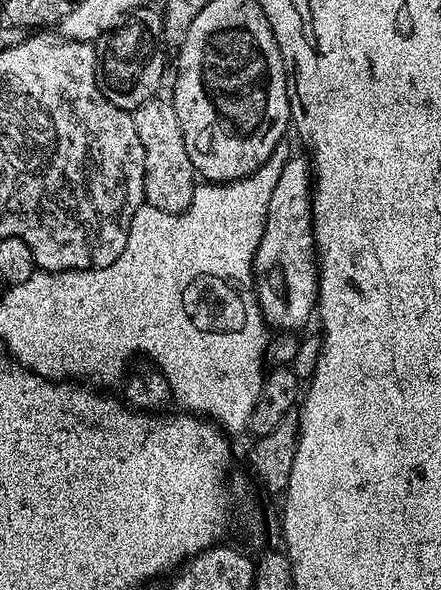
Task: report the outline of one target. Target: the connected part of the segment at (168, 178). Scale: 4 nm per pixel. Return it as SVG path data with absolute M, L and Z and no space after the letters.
M153 97L142 101L138 109L131 112L134 129L138 129L138 141L142 141L144 150L144 201L154 209L179 215L190 205L198 176L186 153L186 141L182 125L178 125L178 113L167 98Z

